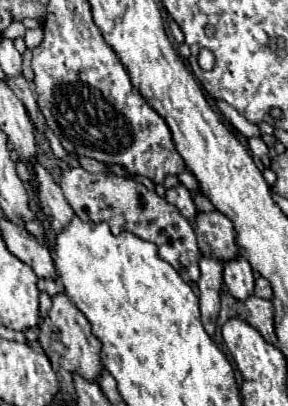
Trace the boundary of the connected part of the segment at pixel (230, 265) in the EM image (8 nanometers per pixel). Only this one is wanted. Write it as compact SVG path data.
M237 256L237 258L225 262L225 284L237 300L245 300L251 296L253 282L255 282L255 278L253 278L251 266L245 258Z

